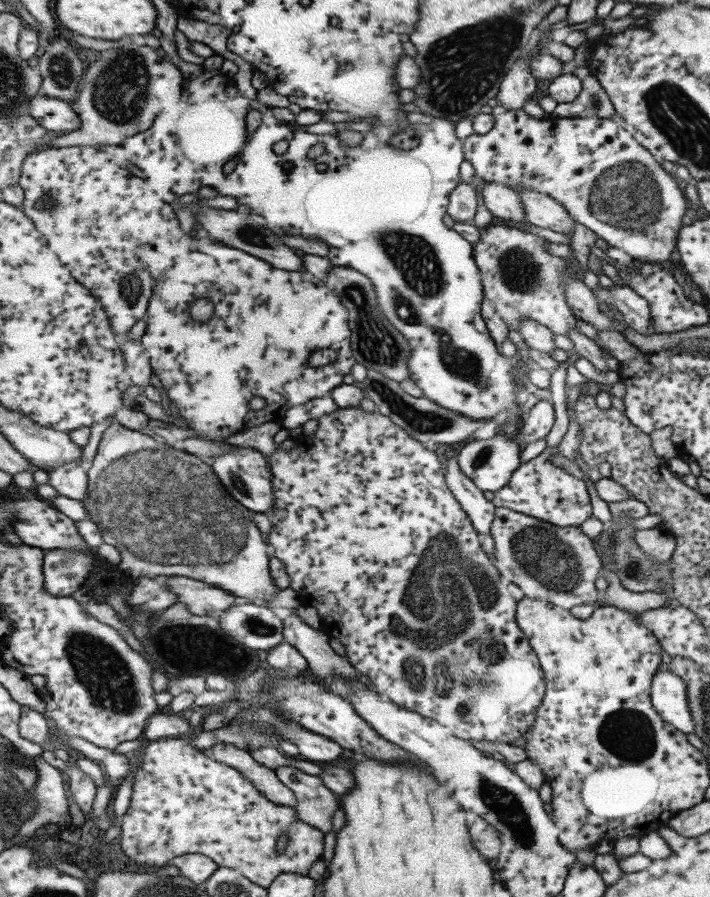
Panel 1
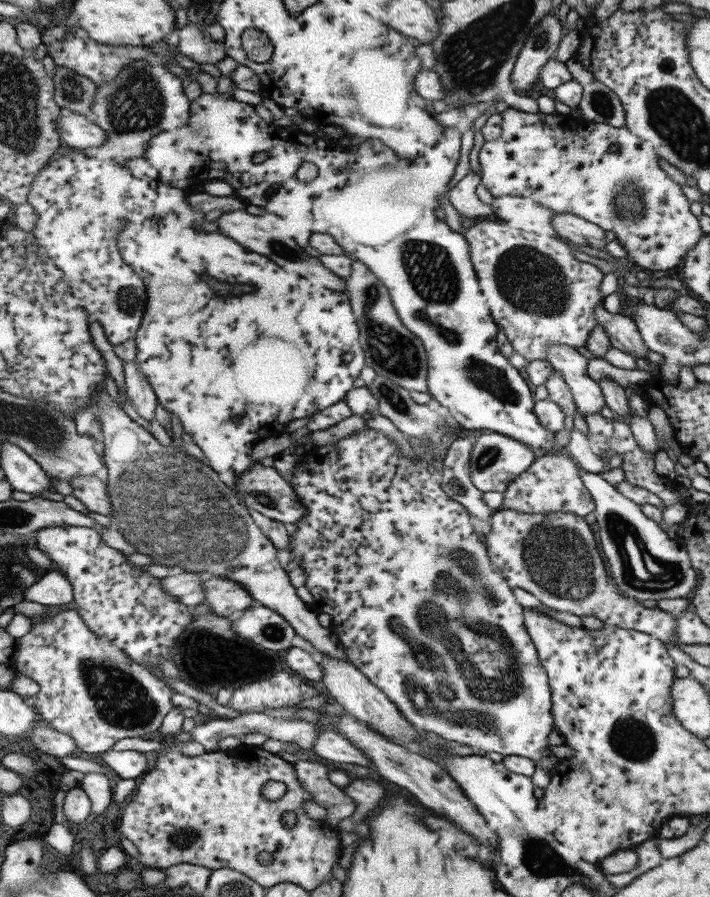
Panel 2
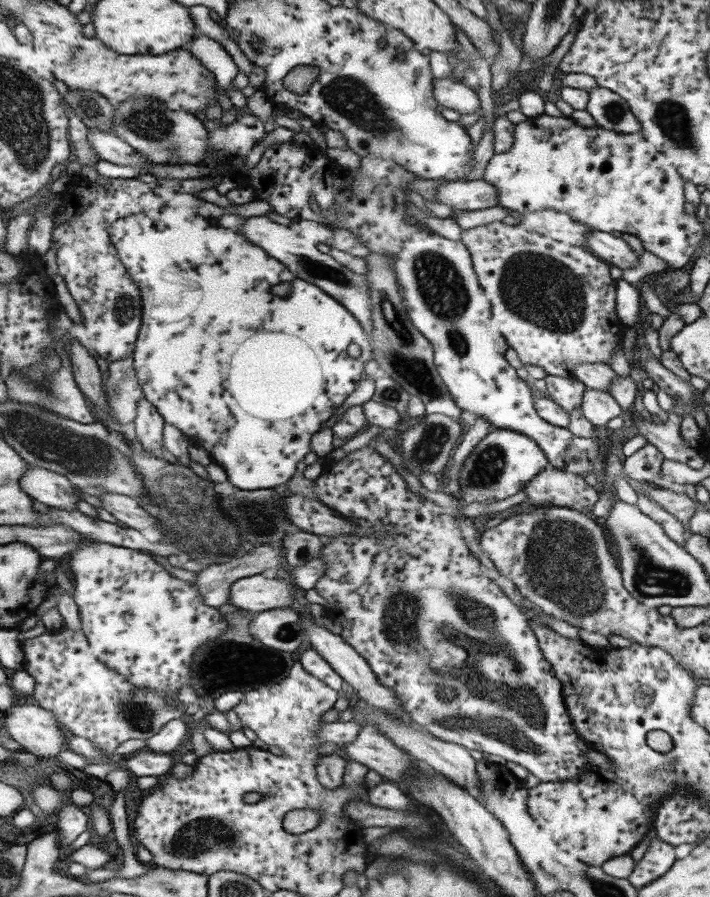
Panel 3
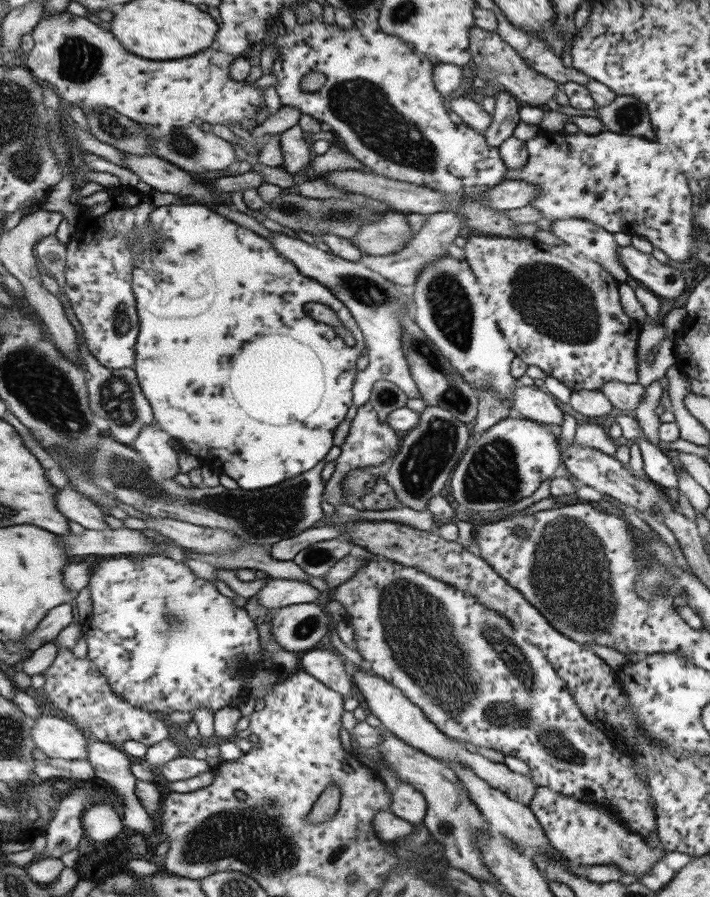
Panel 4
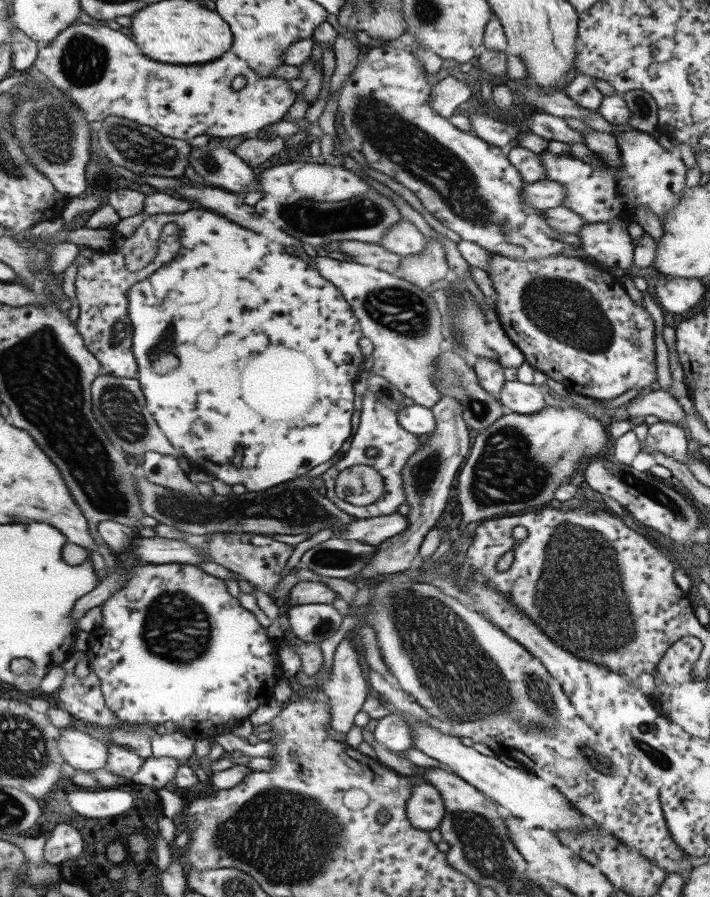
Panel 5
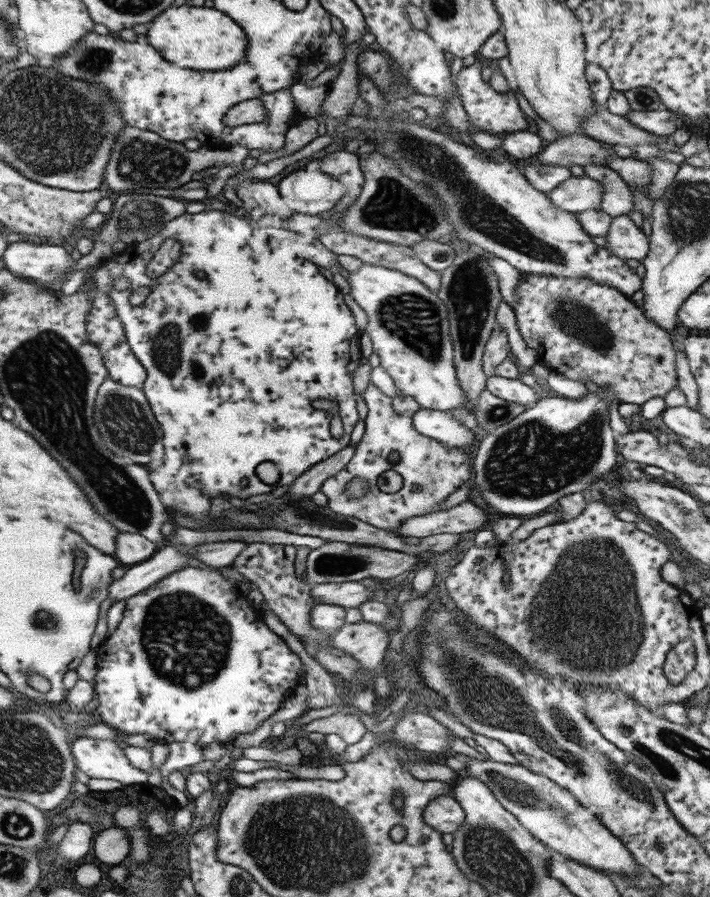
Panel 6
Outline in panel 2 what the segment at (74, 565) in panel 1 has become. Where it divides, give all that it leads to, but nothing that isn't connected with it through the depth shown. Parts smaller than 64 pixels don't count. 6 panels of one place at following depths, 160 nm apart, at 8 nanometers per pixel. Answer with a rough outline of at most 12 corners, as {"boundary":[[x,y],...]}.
{"boundary":[[47,570],[23,598],[49,607],[69,604],[74,588],[66,573]]}

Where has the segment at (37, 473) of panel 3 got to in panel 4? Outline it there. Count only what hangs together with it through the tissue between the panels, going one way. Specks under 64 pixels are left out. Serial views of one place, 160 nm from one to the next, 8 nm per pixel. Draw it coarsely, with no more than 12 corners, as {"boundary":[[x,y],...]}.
{"boundary":[[59,489],[56,505],[85,529],[109,529],[107,512],[87,495]]}

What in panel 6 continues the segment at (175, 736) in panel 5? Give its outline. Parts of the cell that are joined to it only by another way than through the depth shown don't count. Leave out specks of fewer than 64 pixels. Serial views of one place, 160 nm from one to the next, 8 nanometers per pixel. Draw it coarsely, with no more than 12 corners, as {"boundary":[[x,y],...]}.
{"boundary":[[192,742],[168,743],[167,760],[157,767],[160,787],[184,807],[185,795],[169,784],[175,771],[203,762],[203,750]]}

